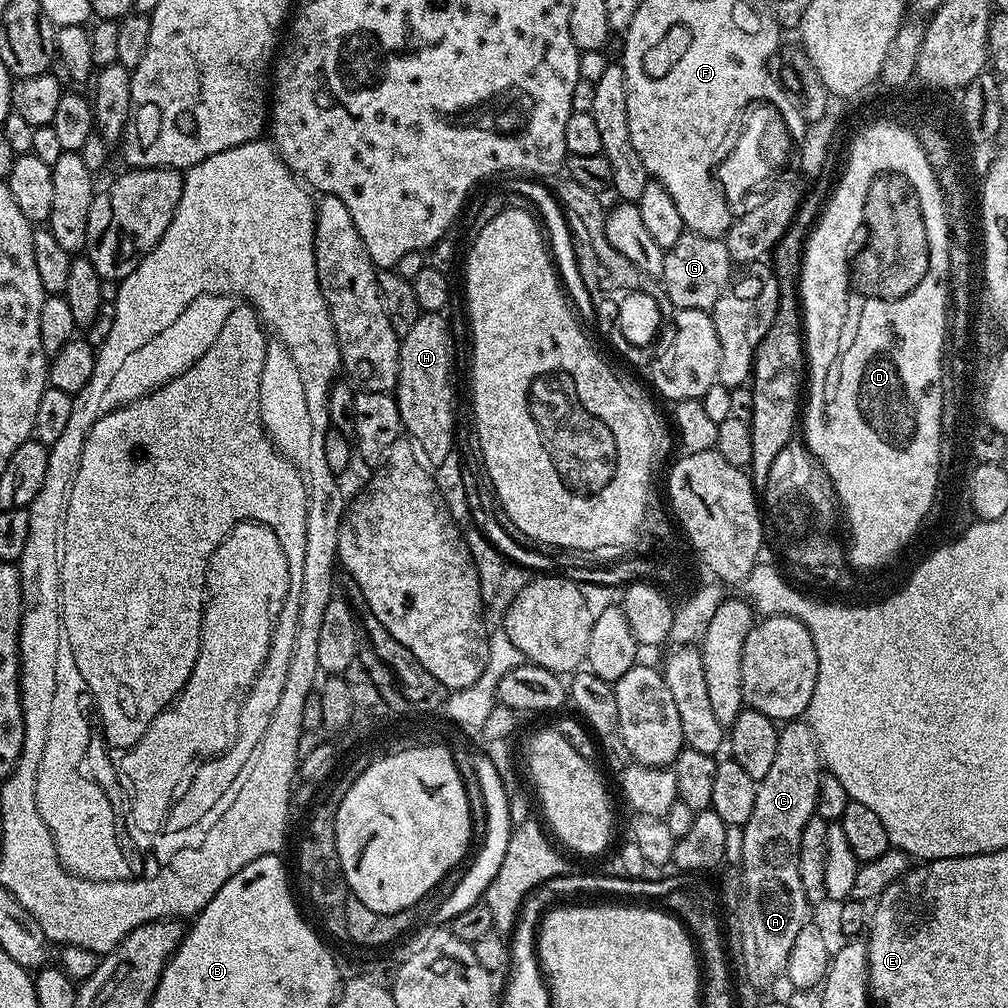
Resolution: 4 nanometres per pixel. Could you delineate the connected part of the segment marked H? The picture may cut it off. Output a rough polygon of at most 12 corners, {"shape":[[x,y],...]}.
{"shape":[[423,313],[402,337],[394,393],[432,466],[454,451],[452,328]]}

